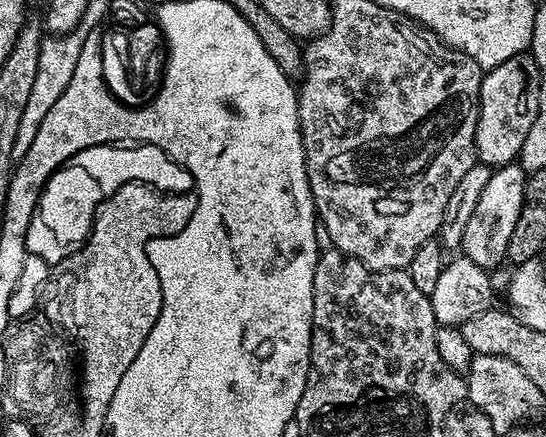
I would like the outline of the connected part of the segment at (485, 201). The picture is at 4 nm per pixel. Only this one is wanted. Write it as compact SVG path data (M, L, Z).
M513 164L499 167L490 176L490 182L482 190L478 206L474 208L474 216L466 224L466 232L462 245L463 257L474 260L474 264L485 268L493 268L501 261L505 261L510 244L510 232L518 224L518 216L522 212L524 203L524 179L526 171Z

